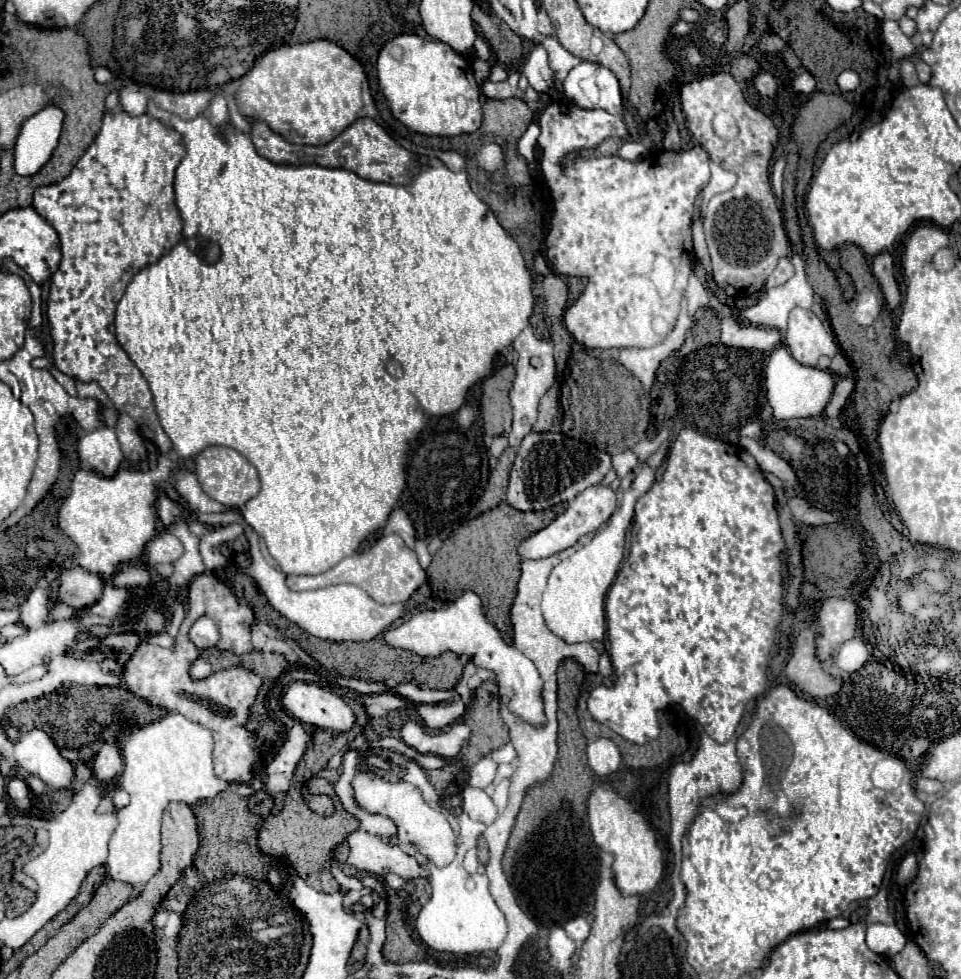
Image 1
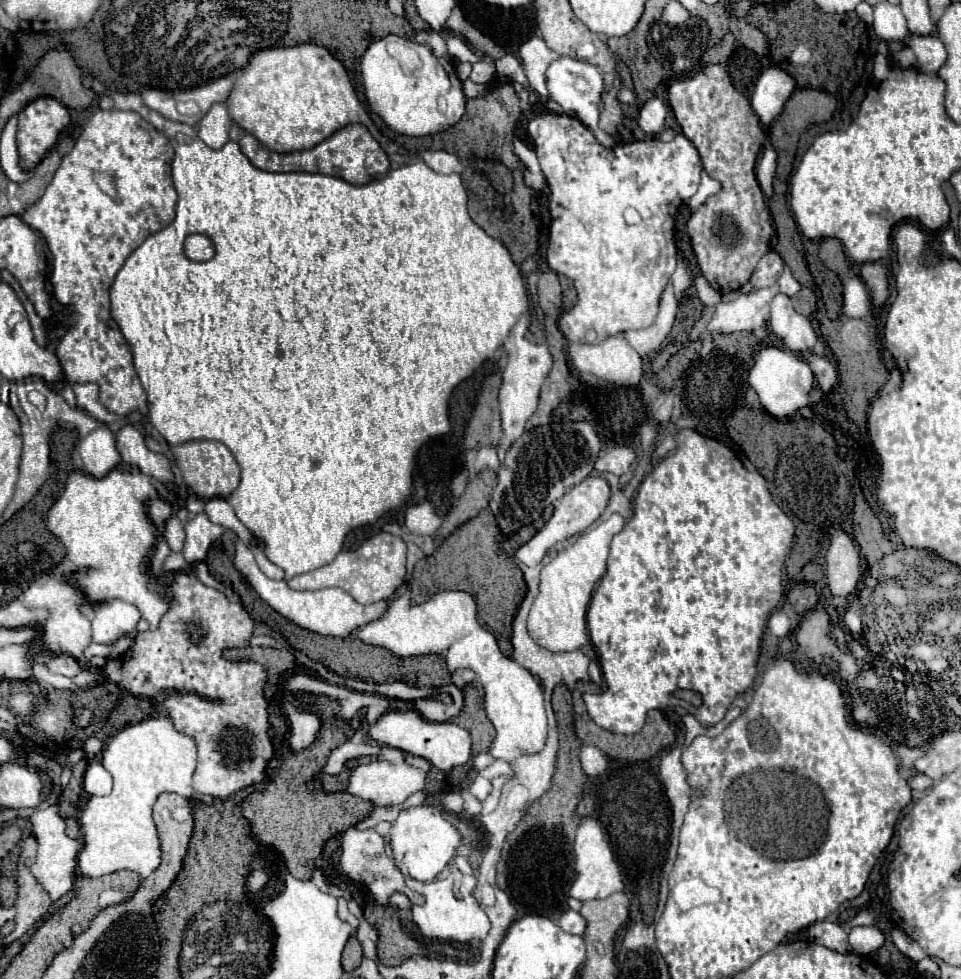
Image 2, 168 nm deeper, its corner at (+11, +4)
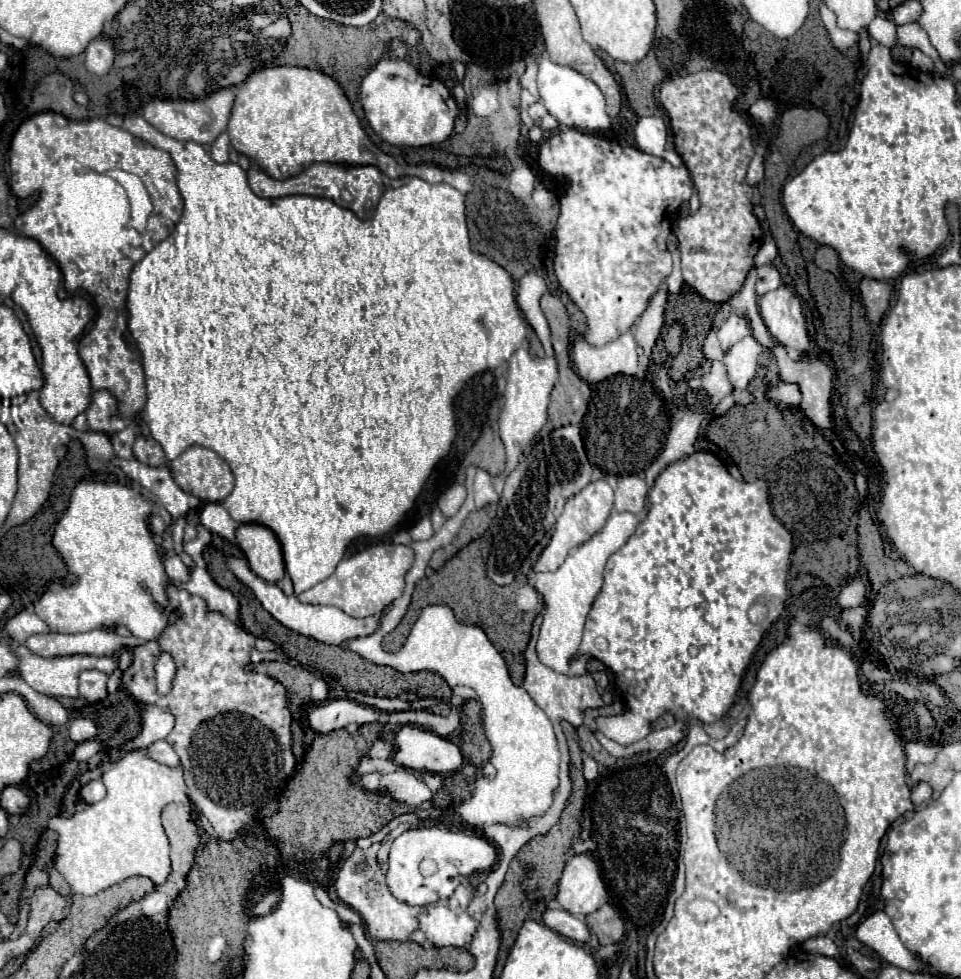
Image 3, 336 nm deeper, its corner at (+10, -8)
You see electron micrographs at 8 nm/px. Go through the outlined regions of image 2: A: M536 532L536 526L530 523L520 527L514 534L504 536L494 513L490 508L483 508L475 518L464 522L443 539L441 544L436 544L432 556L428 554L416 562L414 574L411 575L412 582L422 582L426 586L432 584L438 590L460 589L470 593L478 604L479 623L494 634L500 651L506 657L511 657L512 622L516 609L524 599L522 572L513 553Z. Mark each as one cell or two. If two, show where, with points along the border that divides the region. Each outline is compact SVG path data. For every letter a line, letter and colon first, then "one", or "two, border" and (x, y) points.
A: one

